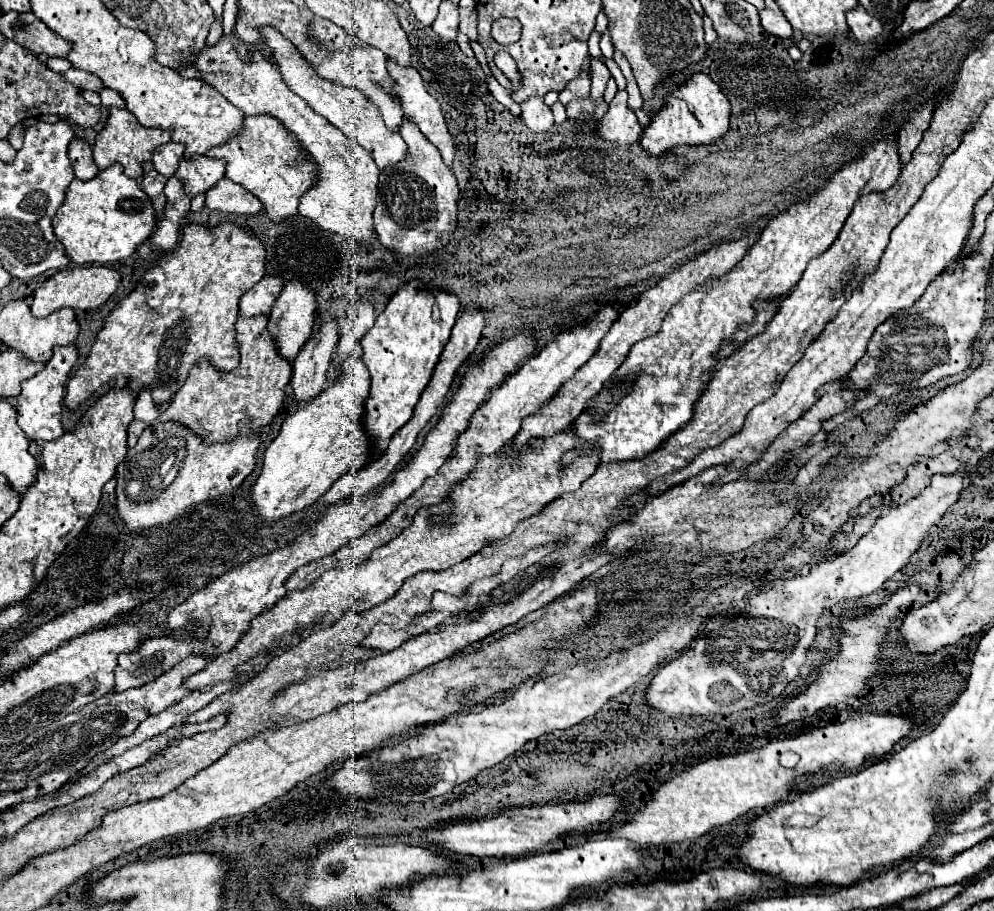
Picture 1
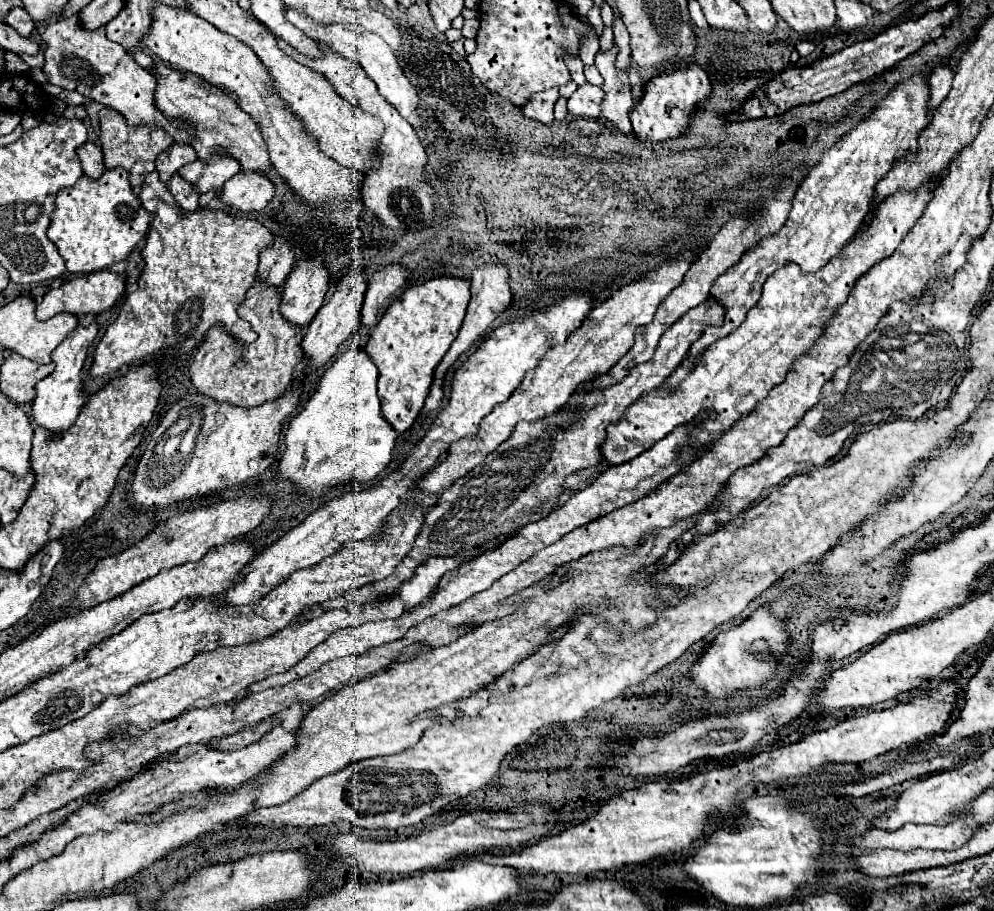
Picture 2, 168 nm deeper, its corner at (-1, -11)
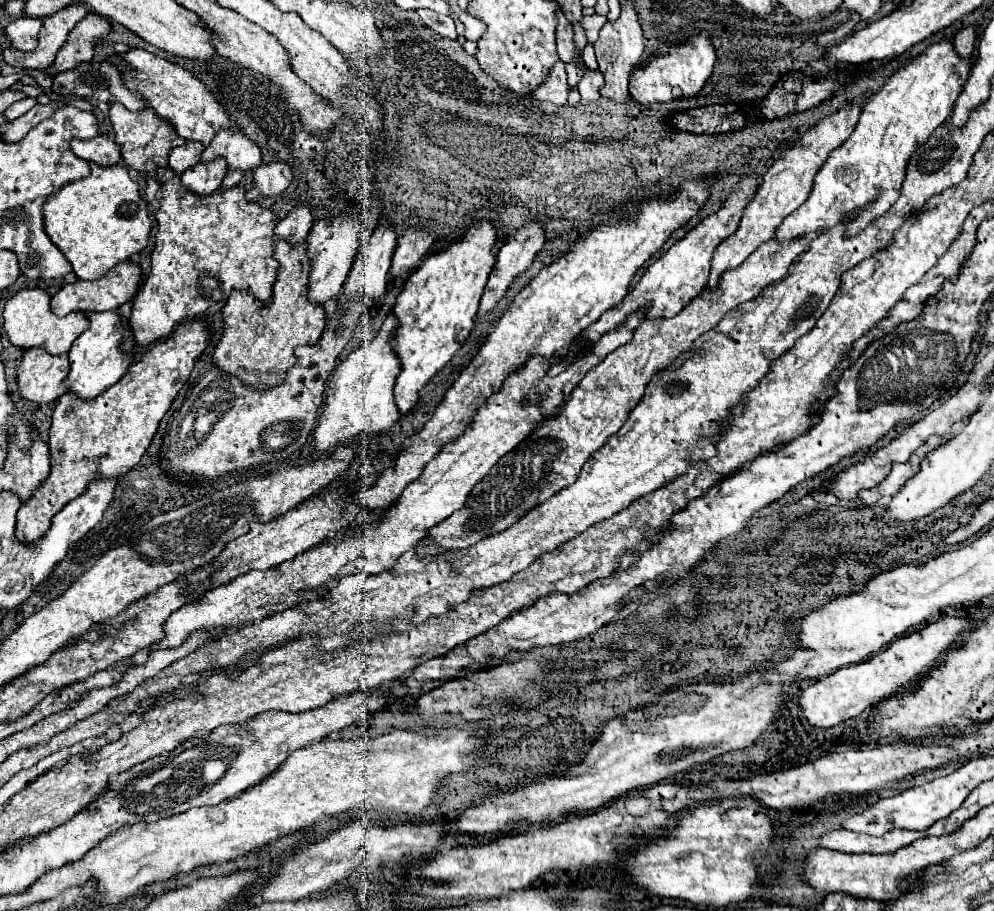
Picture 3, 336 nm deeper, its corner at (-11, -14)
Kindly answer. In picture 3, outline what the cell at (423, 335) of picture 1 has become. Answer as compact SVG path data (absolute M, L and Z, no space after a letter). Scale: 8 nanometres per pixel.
M483 219L463 233L457 243L451 243L435 253L431 253L417 271L407 279L403 291L395 303L395 315L399 319L399 329L393 339L393 349L401 361L401 375L395 385L395 399L399 411L409 413L417 399L419 389L445 367L455 351L467 341L487 277L497 261L493 253L497 243L497 229L491 221Z

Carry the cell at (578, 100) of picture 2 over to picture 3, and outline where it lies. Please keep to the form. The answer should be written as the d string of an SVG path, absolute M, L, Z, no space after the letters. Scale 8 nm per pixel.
M589 69L583 77L581 77L581 83L577 85L579 93L581 93L581 101L583 103L589 103L589 101L597 101L601 95L599 95L599 87L603 83L603 75L599 71L593 71Z

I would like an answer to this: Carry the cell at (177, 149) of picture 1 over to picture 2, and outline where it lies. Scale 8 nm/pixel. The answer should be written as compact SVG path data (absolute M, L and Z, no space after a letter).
M173 144L169 150L165 150L163 154L157 156L157 172L159 172L159 180L161 182L169 182L169 178L185 164L195 162L197 160L197 152L193 146L189 144Z

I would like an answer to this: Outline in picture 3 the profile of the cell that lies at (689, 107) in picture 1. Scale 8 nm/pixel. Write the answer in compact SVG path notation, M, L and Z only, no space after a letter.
M707 33L691 35L687 41L671 45L667 53L653 51L647 57L647 63L643 63L641 69L633 71L629 79L629 93L633 95L633 99L645 105L657 103L657 101L669 103L673 99L697 95L703 89L705 81L709 79L713 65L715 65L715 49L711 45L709 35Z

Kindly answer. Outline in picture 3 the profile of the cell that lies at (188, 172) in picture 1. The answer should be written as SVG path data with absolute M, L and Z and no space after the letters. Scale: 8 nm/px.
M221 129L203 151L201 161L225 157L229 169L255 169L261 163L261 151L241 129Z

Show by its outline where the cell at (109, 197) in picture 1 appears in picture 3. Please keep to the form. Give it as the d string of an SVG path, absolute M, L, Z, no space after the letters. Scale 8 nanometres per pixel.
M89 163L89 167L91 173L87 177L67 183L67 187L61 187L57 193L49 195L43 205L43 219L45 219L43 229L49 235L49 239L63 251L63 255L67 257L79 279L99 279L111 267L129 259L133 253L141 251L147 245L151 231L149 207L145 199L141 199L139 187L131 179L127 167L123 165L101 167L97 163Z

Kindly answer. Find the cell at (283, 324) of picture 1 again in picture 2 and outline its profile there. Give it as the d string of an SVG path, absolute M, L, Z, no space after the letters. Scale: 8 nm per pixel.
M301 260L301 264L289 274L281 294L281 316L299 326L307 328L313 322L317 310L329 288L329 274L321 260Z

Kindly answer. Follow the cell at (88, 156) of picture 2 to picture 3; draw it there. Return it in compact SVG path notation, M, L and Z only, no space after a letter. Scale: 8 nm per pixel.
M97 135L95 139L87 139L87 141L85 139L73 139L71 151L77 157L81 157L85 161L93 161L93 163L103 165L103 167L117 165L121 159L119 145L107 135Z

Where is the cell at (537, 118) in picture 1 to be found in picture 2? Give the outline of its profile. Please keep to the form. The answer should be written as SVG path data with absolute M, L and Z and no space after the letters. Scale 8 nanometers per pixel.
M553 88L543 90L535 96L531 96L531 100L523 108L523 114L531 120L537 120L537 122L549 126L549 124L553 124L553 104L557 102L557 98L559 98L557 88L555 90Z

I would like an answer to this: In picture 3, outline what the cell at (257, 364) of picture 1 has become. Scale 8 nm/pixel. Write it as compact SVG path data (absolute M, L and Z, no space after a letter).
M275 241L275 259L279 261L279 275L273 285L269 303L257 301L251 293L235 289L223 309L225 331L213 351L215 363L241 381L257 381L249 387L261 389L279 383L285 371L297 361L293 349L317 341L325 327L325 311L321 303L311 303L307 297L311 261L307 257L307 243L291 245L289 241Z

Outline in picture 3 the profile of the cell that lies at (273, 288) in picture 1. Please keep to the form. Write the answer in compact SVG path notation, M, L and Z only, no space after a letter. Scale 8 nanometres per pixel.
M297 205L289 211L285 219L281 219L275 227L275 237L287 239L289 243L301 243L313 225L313 213L309 205Z

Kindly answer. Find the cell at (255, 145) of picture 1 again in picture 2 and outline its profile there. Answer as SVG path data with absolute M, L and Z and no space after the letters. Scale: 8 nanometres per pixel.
M157 62L157 94L155 94L155 106L167 116L167 118L179 118L185 122L185 126L193 128L197 136L191 140L191 146L197 150L199 160L205 164L209 162L209 156L223 154L231 156L241 164L241 172L251 170L259 174L267 174L271 168L267 142L261 134L259 124L241 110L239 102L221 86L213 86L209 82L199 80L195 74L185 74L179 70L169 68L163 62Z

